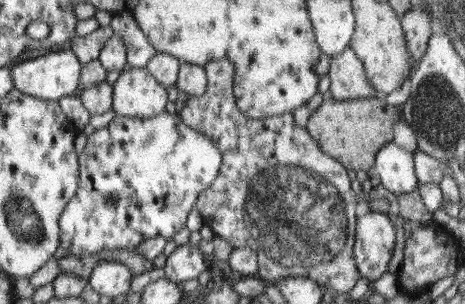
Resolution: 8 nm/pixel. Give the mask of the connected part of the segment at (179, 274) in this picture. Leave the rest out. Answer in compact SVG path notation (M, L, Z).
M189 243L177 246L174 252L170 253L164 266L165 279L174 282L176 285L186 280L198 279L204 272L204 256Z

